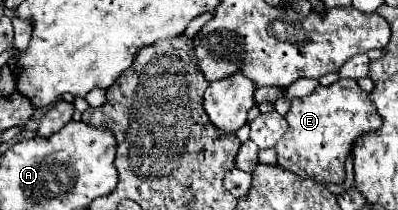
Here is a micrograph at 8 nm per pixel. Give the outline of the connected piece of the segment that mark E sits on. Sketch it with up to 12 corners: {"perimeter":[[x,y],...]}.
{"perimeter":[[354,79],[294,99],[278,165],[342,183],[352,143],[382,125]]}

